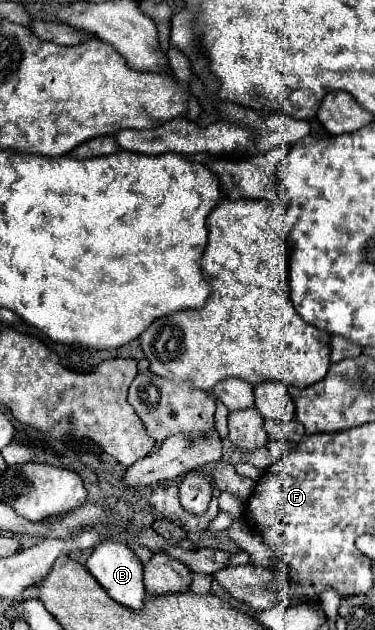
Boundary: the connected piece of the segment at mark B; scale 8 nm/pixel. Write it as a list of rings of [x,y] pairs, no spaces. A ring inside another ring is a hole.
[[[103,538],[93,546],[93,552],[89,554],[85,568],[93,574],[93,578],[107,590],[107,594],[117,600],[119,604],[127,608],[141,608],[145,598],[145,586],[143,586],[143,564],[135,556],[135,552],[113,538]]]

